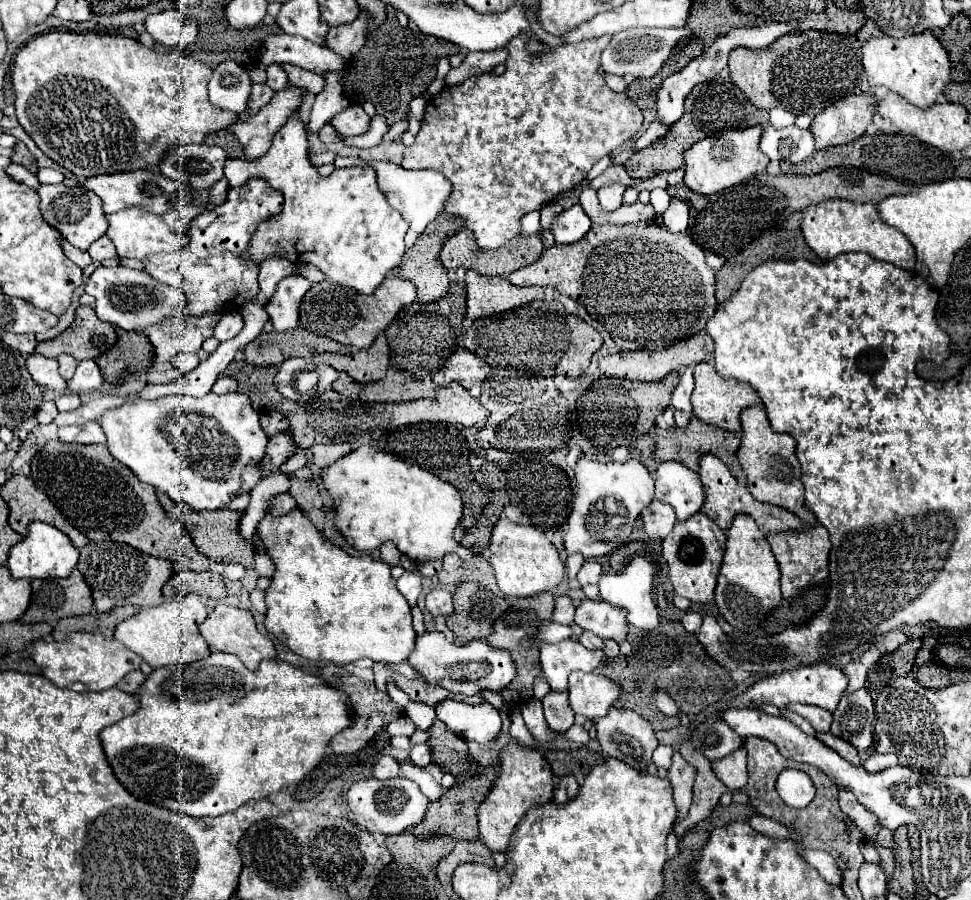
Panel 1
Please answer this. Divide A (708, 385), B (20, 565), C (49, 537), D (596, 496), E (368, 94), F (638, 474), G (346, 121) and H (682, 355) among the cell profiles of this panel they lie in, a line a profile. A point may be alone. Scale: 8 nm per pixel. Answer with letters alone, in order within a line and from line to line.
A
B C
D F
E
G
H

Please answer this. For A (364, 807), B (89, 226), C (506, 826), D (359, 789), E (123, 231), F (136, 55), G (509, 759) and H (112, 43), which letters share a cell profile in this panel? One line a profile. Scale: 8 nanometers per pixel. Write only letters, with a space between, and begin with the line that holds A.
A D
B
C G
E
F H

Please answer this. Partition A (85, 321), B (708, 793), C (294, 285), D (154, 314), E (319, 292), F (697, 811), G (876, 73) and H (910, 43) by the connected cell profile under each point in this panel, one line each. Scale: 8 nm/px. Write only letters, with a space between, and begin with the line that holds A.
A
B F
C
D
E
G H

